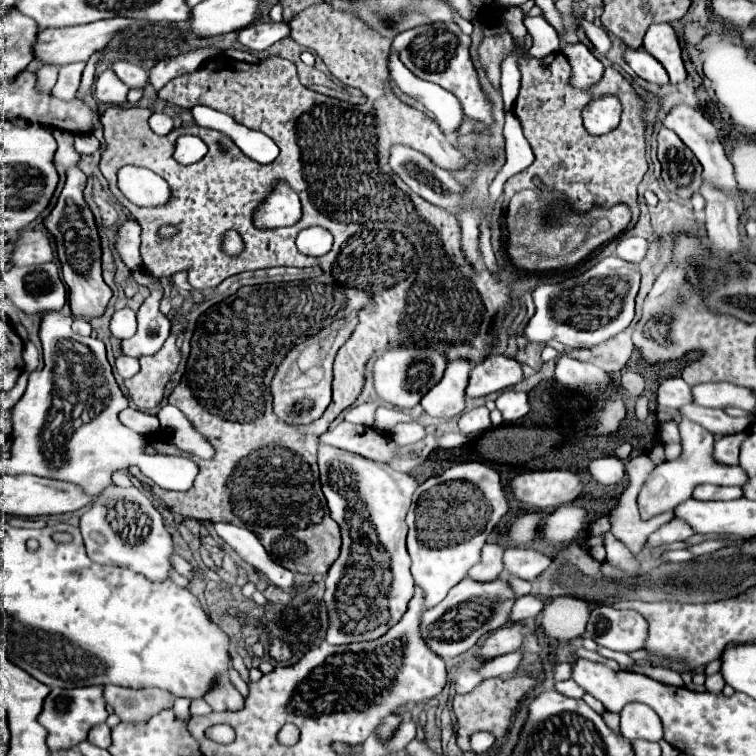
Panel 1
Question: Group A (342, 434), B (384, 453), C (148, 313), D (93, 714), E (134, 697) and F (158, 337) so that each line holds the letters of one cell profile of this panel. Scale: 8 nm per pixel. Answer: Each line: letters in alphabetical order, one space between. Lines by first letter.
A B
C F
D
E

